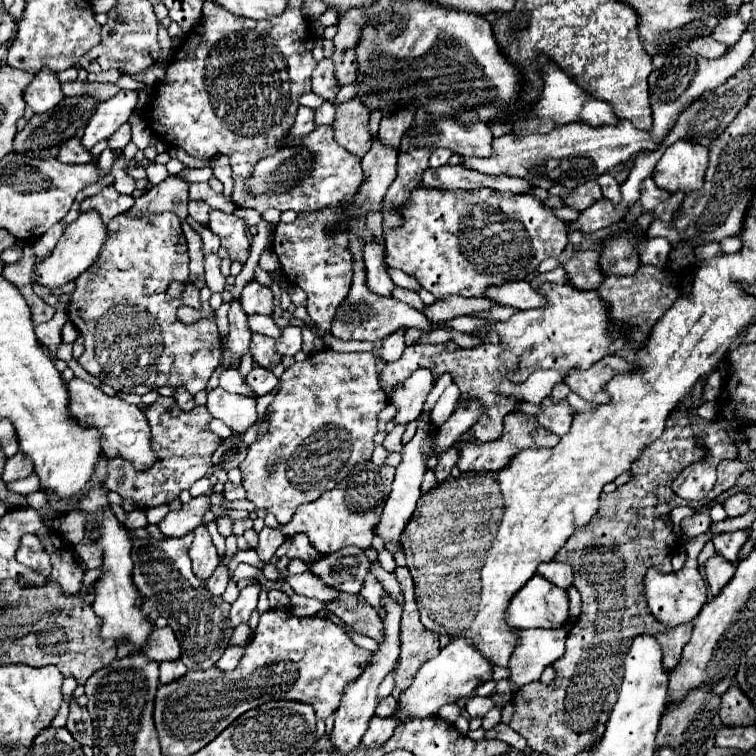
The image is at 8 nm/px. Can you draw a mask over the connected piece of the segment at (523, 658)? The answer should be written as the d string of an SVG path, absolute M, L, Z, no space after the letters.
M518 630L518 646L510 658L508 670L510 670L510 688L512 692L520 690L524 684L530 684L540 678L542 670L554 660L558 660L564 654L564 640L566 630Z

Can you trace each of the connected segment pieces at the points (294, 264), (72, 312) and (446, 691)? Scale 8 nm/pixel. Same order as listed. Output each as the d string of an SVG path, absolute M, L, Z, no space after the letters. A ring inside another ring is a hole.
M320 210L314 214L298 214L292 224L280 222L274 232L274 252L278 254L280 268L288 282L300 286L308 294L306 310L316 324L318 330L328 332L332 324L332 316L340 302L350 292L352 282L352 256L346 250L348 232L338 232L334 236L326 234L326 226L336 224L340 218L340 210Z
M164 212L148 214L144 218L120 214L110 220L104 248L98 260L78 276L76 290L70 294L68 304L68 316L84 336L86 352L78 362L88 374L112 386L116 392L126 394L146 394L160 386L184 386L190 394L206 388L208 378L222 364L222 340L212 318L200 318L190 326L178 322L176 318L176 310L182 304L200 310L198 288L188 278L188 262L188 244L176 214ZM174 280L184 284L180 298L168 296L168 286Z
M452 638L450 644L442 648L436 658L426 660L420 666L412 684L400 694L394 716L400 720L436 716L444 704L452 704L470 696L480 684L480 680L490 680L490 670L492 664L488 664L488 660L484 660L476 648L468 646L466 638Z

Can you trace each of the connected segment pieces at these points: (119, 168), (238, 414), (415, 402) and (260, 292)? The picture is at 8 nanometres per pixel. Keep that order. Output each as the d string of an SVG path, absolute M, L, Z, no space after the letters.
M120 156L120 158L114 162L110 174L114 176L114 188L116 188L116 192L120 192L120 194L132 194L132 192L136 190L134 178L130 178L130 176L126 174L126 170L124 170L124 156Z
M214 388L212 392L208 392L208 410L214 418L222 420L234 434L242 434L258 422L254 396L230 394L222 388Z
M422 368L422 370L416 370L400 388L396 388L396 392L392 394L392 400L390 400L398 410L398 414L394 416L394 422L406 426L406 424L418 420L432 386L434 386L432 372L424 372L424 368Z
M256 280L246 284L242 296L240 296L244 312L250 314L266 314L272 316L274 312L274 302L272 302L272 290L260 286Z

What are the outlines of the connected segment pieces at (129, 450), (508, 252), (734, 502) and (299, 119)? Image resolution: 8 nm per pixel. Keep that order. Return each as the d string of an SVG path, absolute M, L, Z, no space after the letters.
M74 378L68 384L68 412L72 420L86 428L96 428L102 436L102 452L108 458L124 458L128 460L136 470L148 470L156 462L156 454L152 450L152 434L148 420L144 412L134 406L124 402L118 396L106 396L98 386L88 384L80 378Z
M416 188L410 192L406 204L400 206L402 226L398 232L384 232L386 264L400 268L408 276L416 278L420 286L442 298L448 294L482 296L488 284L502 286L506 282L524 280L538 264L550 256L560 256L568 244L568 230L562 220L554 216L552 208L542 206L536 196L512 194L496 190L430 190Z
M740 492L740 494L730 496L726 502L722 502L722 506L724 506L724 510L726 510L726 516L740 516L740 514L748 512L748 508L750 508L750 498L748 498L748 494Z
M300 106L298 108L298 114L296 114L296 122L292 126L292 136L298 138L298 136L306 136L314 130L314 110L312 108L306 108L306 106Z

